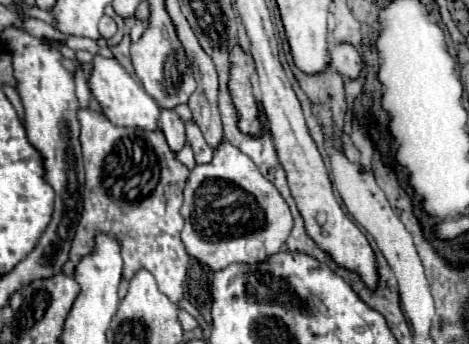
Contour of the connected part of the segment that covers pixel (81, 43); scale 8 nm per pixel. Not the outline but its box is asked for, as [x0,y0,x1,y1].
[66,38,102,54]

